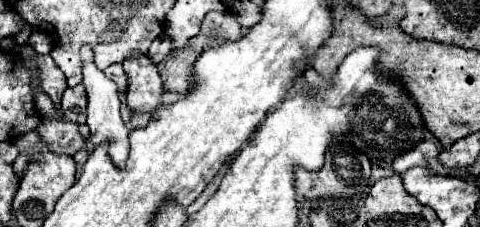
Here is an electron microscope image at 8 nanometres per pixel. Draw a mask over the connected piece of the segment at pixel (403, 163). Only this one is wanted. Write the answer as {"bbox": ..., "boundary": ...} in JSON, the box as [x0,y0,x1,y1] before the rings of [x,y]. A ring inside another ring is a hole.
{"bbox":[394,149,428,175],"boundary":[[[414,149],[414,151],[410,151],[410,153],[404,153],[404,155],[400,155],[398,159],[394,159],[394,171],[400,173],[400,175],[406,173],[408,169],[412,169],[412,167],[428,169],[428,163],[426,163],[424,155],[422,155],[418,149]]]}

